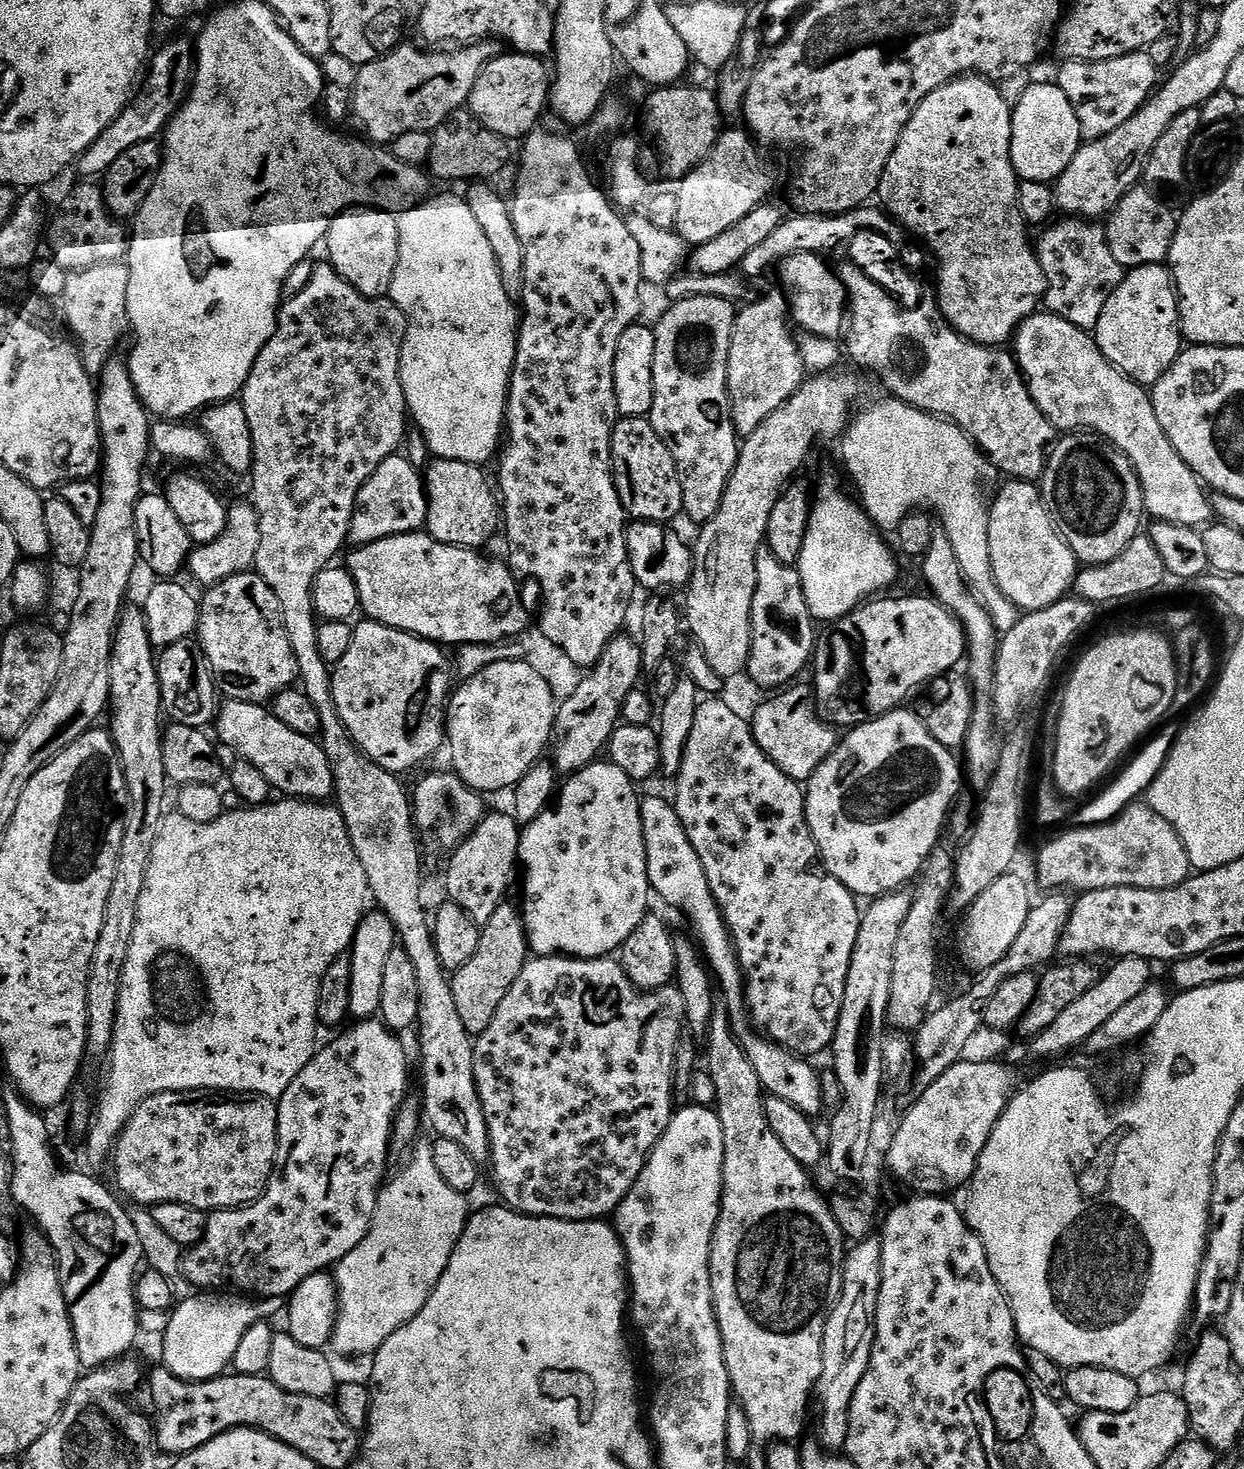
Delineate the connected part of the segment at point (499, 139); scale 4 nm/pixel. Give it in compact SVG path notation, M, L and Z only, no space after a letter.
M461 110L438 126L432 142L432 153L426 168L440 180L488 182L514 160L514 148L505 136L494 134L470 110Z

